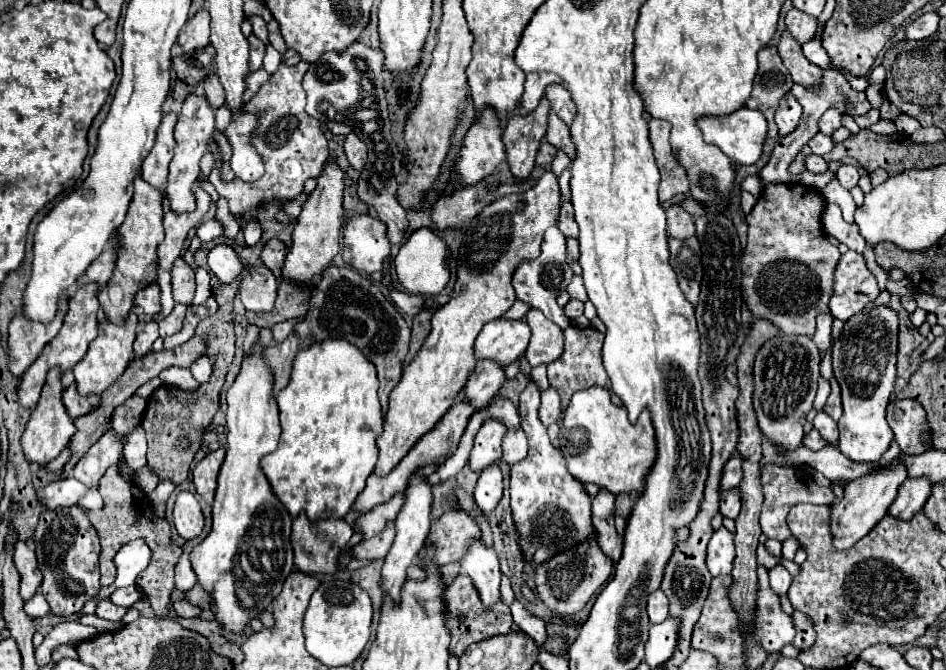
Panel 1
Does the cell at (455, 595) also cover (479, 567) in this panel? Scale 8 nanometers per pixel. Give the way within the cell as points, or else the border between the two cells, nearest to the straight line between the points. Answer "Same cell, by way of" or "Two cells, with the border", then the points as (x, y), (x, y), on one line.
Two cells, with the border (463, 573), (466, 573), (471, 578), (480, 595), (482, 604), (485, 604), (486, 608), (492, 608), (502, 600)

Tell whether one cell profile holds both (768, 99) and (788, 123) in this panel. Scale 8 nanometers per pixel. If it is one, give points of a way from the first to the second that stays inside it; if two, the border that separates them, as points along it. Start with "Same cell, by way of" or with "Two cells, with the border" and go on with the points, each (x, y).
Two cells, with the border (779, 137), (778, 125), (775, 121), (775, 113), (778, 109), (779, 101), (789, 91), (791, 91)

